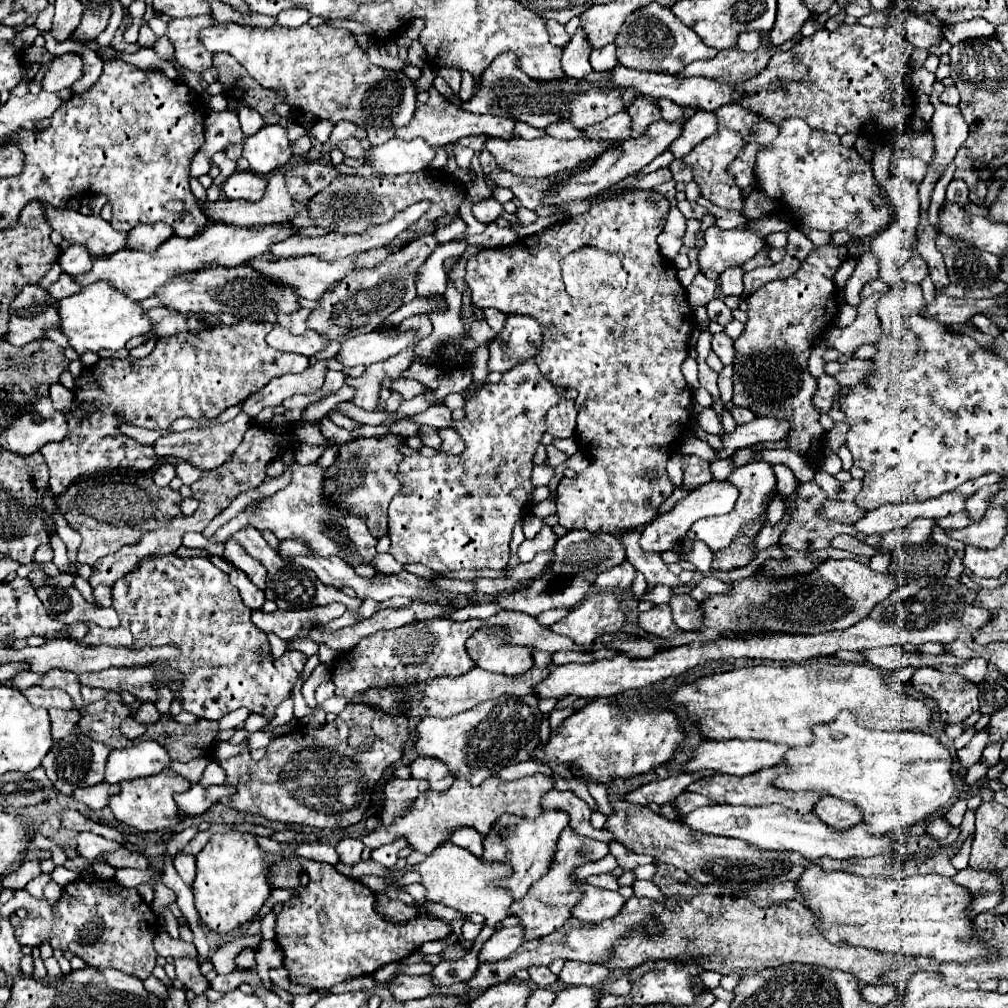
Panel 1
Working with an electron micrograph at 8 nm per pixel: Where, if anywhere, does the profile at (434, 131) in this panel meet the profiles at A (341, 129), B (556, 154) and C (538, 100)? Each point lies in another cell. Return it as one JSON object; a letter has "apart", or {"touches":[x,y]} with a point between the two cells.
{"A":"apart","B":{"touches":[503,138]},"C":{"touches":[473,112]}}

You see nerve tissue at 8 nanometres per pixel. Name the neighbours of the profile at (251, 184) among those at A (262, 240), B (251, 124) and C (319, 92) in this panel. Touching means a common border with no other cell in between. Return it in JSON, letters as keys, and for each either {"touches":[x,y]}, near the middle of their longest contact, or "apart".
{"A":"apart","B":"apart","C":"apart"}

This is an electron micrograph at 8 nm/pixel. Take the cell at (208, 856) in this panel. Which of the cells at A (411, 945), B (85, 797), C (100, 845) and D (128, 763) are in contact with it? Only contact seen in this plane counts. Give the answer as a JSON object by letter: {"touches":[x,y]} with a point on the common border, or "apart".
{"A":{"touches":[266,877]},"B":"apart","C":"apart","D":"apart"}

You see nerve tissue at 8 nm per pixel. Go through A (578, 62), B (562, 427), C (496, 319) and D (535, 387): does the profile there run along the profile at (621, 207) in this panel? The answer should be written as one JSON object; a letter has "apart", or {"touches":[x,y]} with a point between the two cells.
{"A":"apart","B":{"touches":[576,418]},"C":{"touches":[496,308]},"D":{"touches":[543,374]}}

